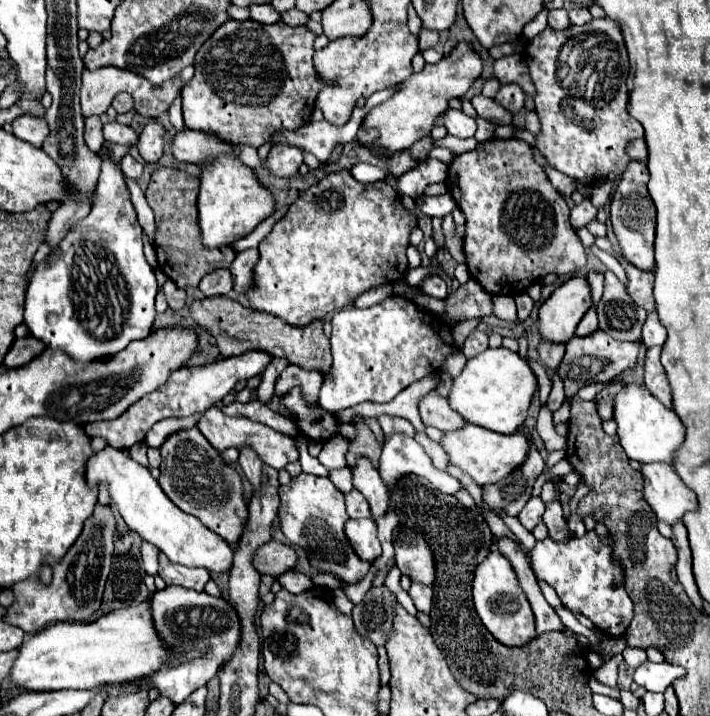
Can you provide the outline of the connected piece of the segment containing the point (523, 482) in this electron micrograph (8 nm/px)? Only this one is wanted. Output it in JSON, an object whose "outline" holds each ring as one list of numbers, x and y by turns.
{"outline":[[522,424,518,430,518,434,524,434,530,442,530,452,524,460,524,464,520,464,516,470,512,470,506,478,502,478,496,484,486,484,482,486,482,498,486,502,488,508,492,510,506,510,510,516,518,516,518,512,524,508,524,504,530,500,532,496,532,486,536,482,536,478,540,476,540,472,544,470,544,460,540,456,540,452,536,450,530,430,526,424]]}

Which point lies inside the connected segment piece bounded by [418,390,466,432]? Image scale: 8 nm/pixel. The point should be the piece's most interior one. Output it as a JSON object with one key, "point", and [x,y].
{"point":[434,409]}

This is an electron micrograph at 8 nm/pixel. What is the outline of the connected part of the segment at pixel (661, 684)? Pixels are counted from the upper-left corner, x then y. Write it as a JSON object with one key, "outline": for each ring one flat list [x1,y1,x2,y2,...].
{"outline":[[644,662,634,670,634,682,638,686,644,686,648,692,664,692,678,676,684,676,684,670,668,662]]}

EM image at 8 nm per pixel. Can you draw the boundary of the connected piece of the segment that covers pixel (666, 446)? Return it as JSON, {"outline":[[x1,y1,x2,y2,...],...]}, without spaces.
{"outline":[[626,384,614,402,614,420,618,424,618,436,626,456,640,464,664,462,668,466,674,466,676,450,684,444,686,438,686,430,674,410,662,406,644,386,634,384]]}

